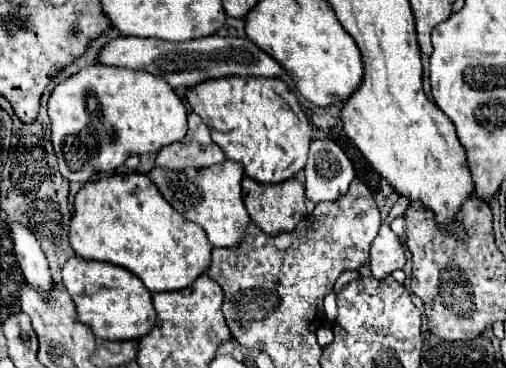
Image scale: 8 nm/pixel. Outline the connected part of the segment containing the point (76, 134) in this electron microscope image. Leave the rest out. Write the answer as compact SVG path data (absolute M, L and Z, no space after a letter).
M83 68L55 86L47 112L59 172L69 182L89 182L97 172L115 170L133 154L159 152L187 132L187 110L181 98L167 82L143 70Z

